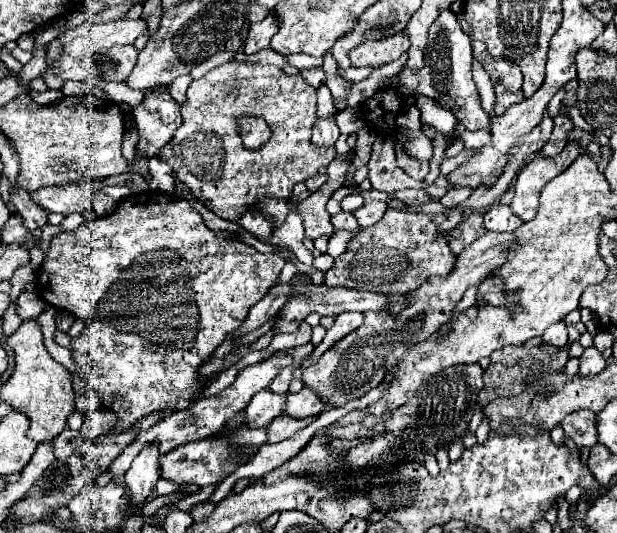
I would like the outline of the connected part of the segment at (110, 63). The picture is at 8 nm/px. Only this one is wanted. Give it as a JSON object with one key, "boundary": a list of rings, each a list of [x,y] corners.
{"boundary":[[[133,44],[113,46],[111,50],[107,50],[103,62],[97,64],[97,70],[101,70],[101,78],[105,80],[127,82],[127,76],[131,74],[135,62],[137,62],[137,50]]]}

